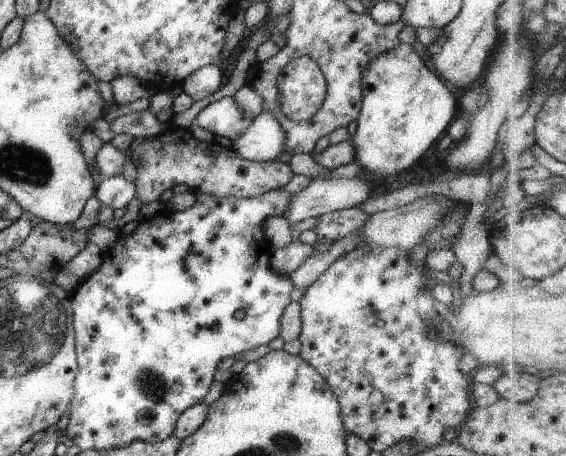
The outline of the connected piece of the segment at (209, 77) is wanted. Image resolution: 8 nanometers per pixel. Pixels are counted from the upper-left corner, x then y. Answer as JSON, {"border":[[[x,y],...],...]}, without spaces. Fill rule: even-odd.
{"border":[[[208,64],[189,73],[180,82],[183,92],[186,92],[193,101],[204,99],[222,86],[222,73],[217,64]]]}

